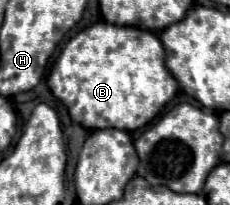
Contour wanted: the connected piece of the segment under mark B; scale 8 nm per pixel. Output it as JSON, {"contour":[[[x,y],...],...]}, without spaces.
{"contour":[[[99,21],[79,31],[65,43],[59,59],[52,66],[47,85],[53,91],[53,95],[67,107],[71,119],[77,121],[79,125],[87,129],[115,127],[123,131],[135,131],[155,121],[179,90],[175,77],[171,77],[165,65],[163,43],[159,41],[157,35],[153,35],[151,31],[135,27],[119,27],[105,21]]]}

